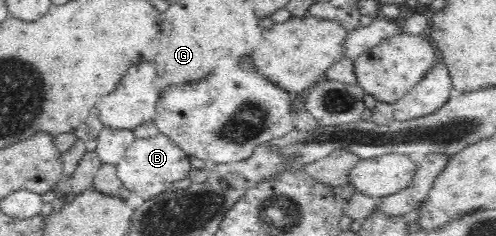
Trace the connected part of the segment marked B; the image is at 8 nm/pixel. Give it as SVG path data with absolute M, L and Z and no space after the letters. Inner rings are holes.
M161 132L150 138L134 140L124 158L117 164L117 177L123 182L124 188L148 200L171 190L175 182L188 178L192 169L192 162L184 149L176 145L176 141L167 134Z

